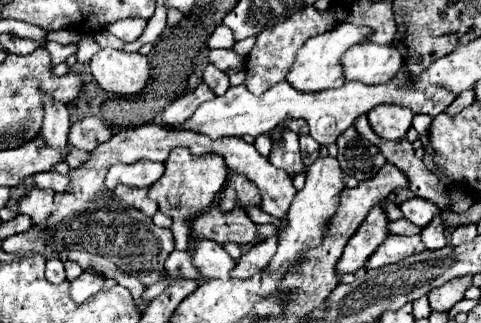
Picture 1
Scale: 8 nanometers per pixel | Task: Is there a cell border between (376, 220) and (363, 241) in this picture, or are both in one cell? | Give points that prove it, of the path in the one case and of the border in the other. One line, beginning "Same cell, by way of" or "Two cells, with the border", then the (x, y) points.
Same cell, by way of (374, 231)

